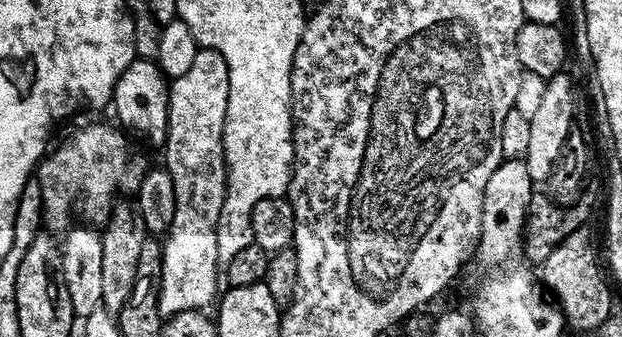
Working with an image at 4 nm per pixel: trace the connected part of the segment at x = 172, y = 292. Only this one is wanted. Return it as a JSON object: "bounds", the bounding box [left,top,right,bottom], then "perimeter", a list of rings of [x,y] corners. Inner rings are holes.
{"bounds":[158,47,228,317],"perimeter":[[[203,47],[196,53],[188,73],[180,73],[180,77],[176,77],[169,84],[169,88],[164,171],[168,176],[169,190],[174,192],[174,216],[165,236],[167,239],[163,241],[162,247],[160,246],[162,274],[158,280],[158,313],[163,317],[188,309],[209,308],[209,303],[211,302],[211,306],[219,294],[217,279],[220,268],[217,261],[216,229],[226,196],[226,154],[222,138],[228,113],[228,65],[219,51]]]}

